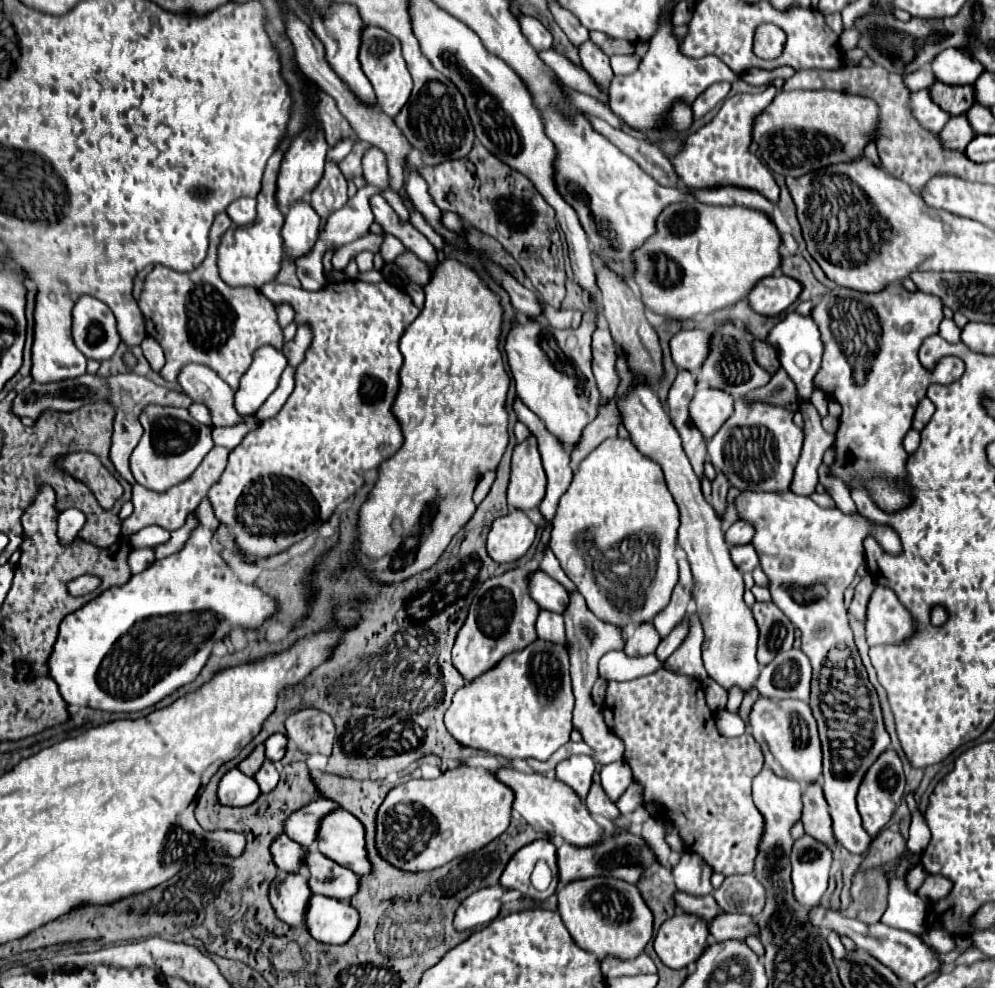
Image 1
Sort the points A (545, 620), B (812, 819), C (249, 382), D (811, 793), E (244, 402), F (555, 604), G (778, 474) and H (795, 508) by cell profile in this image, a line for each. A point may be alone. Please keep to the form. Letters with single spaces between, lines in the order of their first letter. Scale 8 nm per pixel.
A
B D
C E
F
G
H

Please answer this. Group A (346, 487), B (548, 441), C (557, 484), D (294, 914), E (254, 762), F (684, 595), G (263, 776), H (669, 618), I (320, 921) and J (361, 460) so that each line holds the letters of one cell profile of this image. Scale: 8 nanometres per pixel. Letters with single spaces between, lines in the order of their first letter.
A J
B C
D
E
F H
G
I

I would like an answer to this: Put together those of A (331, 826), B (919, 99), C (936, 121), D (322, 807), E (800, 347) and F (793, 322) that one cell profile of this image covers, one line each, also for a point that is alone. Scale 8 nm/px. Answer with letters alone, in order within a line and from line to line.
A
B C
D
E F

